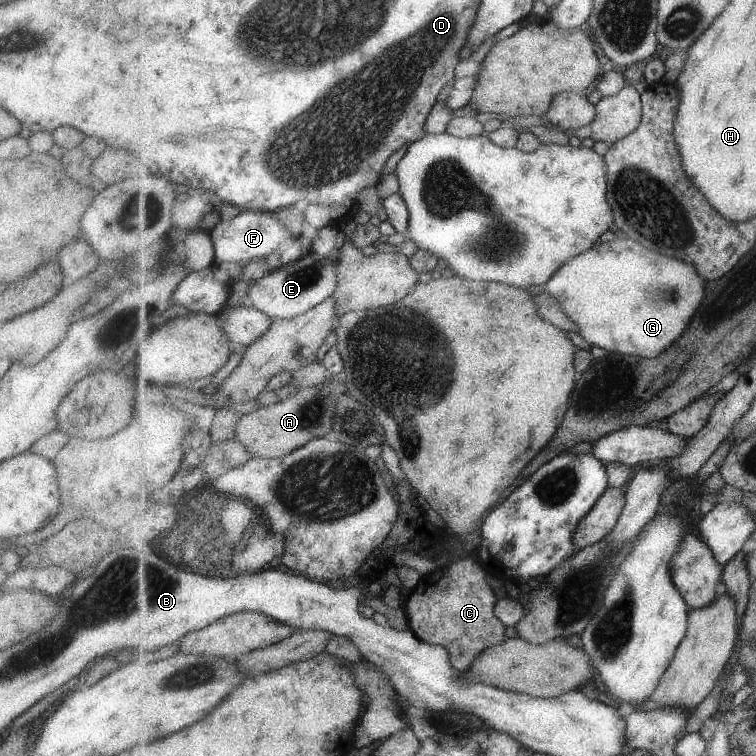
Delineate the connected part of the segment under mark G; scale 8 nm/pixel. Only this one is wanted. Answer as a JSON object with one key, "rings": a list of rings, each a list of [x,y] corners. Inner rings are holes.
{"rings":[[[623,238],[593,246],[589,252],[569,260],[549,282],[547,290],[557,297],[565,314],[577,324],[577,333],[592,346],[606,350],[607,355],[635,355],[659,358],[689,326],[705,298],[703,276],[695,264],[671,258],[660,252],[645,250],[643,244]]]}

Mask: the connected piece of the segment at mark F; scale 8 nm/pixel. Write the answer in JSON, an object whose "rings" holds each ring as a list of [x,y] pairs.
{"rings":[[[243,210],[242,214],[230,220],[217,221],[213,224],[211,230],[211,238],[215,245],[216,264],[235,262],[242,266],[246,263],[251,263],[251,260],[263,260],[269,254],[279,251],[281,244],[293,237],[291,228],[277,218],[276,212],[256,210]]]}

